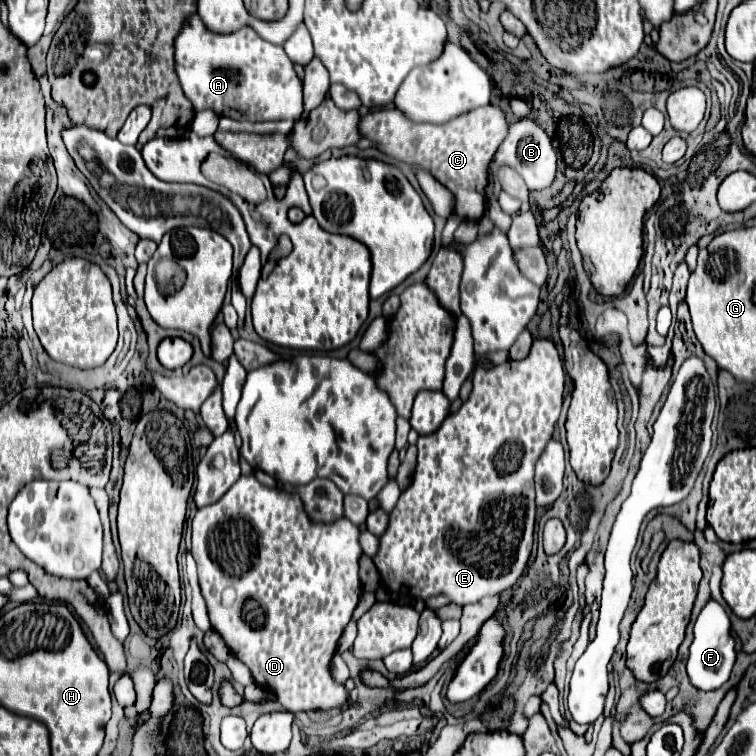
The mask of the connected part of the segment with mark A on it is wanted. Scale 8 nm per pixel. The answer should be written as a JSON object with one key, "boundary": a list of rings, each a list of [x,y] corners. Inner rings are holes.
{"boundary":[[[198,14],[190,16],[176,38],[176,72],[194,110],[214,110],[234,120],[300,120],[304,112],[302,80],[282,46],[262,40],[252,28],[234,34],[208,32]]]}

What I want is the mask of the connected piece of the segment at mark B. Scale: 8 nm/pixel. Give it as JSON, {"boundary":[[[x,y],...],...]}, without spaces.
{"boundary":[[[522,118],[510,126],[510,132],[508,132],[506,140],[502,142],[502,146],[498,148],[498,152],[490,164],[490,170],[494,170],[498,164],[506,164],[506,166],[514,168],[524,178],[524,182],[530,190],[544,190],[552,184],[554,174],[556,174],[556,152],[552,148],[552,140],[546,136],[546,132],[532,120]]]}

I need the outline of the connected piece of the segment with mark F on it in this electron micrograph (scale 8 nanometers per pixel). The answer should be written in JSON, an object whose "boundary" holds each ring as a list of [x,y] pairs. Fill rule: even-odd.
{"boundary":[[[708,600],[708,604],[700,610],[696,618],[694,642],[690,646],[690,656],[686,664],[692,686],[698,690],[720,688],[730,678],[734,660],[736,660],[736,652],[734,652],[734,638],[730,636],[730,618],[716,600]]]}

